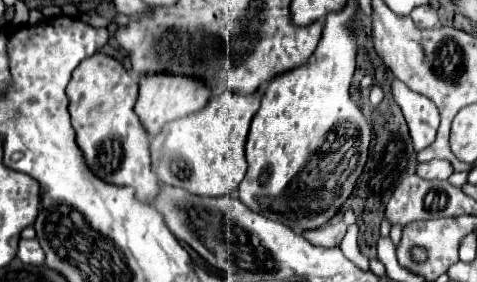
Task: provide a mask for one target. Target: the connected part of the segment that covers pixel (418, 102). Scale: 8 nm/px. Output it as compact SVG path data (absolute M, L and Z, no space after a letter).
M392 80L390 92L392 92L396 104L402 108L402 114L408 122L410 136L414 140L414 150L420 152L422 148L430 146L436 138L436 130L440 124L438 108L430 100L426 100L422 94L412 92L400 80Z

